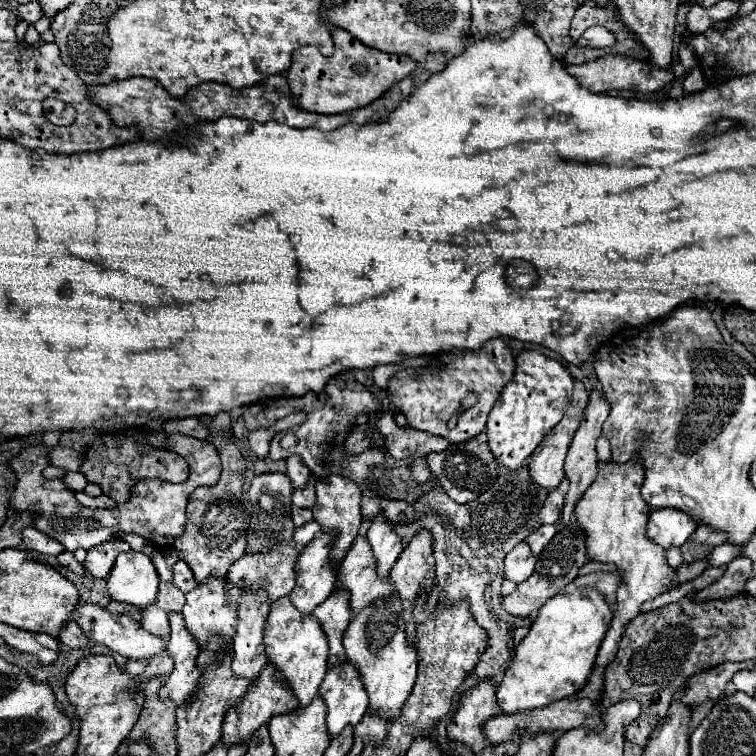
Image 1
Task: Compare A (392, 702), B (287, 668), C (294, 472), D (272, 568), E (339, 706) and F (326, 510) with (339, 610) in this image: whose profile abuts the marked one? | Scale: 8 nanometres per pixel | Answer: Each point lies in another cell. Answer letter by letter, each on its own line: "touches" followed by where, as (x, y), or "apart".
A: touches (343, 637)
B: touches (325, 638)
C: apart
D: apart
E: touches (338, 664)
F: apart

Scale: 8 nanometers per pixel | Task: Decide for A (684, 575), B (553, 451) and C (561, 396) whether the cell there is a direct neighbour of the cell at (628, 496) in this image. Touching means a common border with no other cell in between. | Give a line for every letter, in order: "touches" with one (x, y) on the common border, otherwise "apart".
A: touches (674, 576)
B: apart
C: apart

